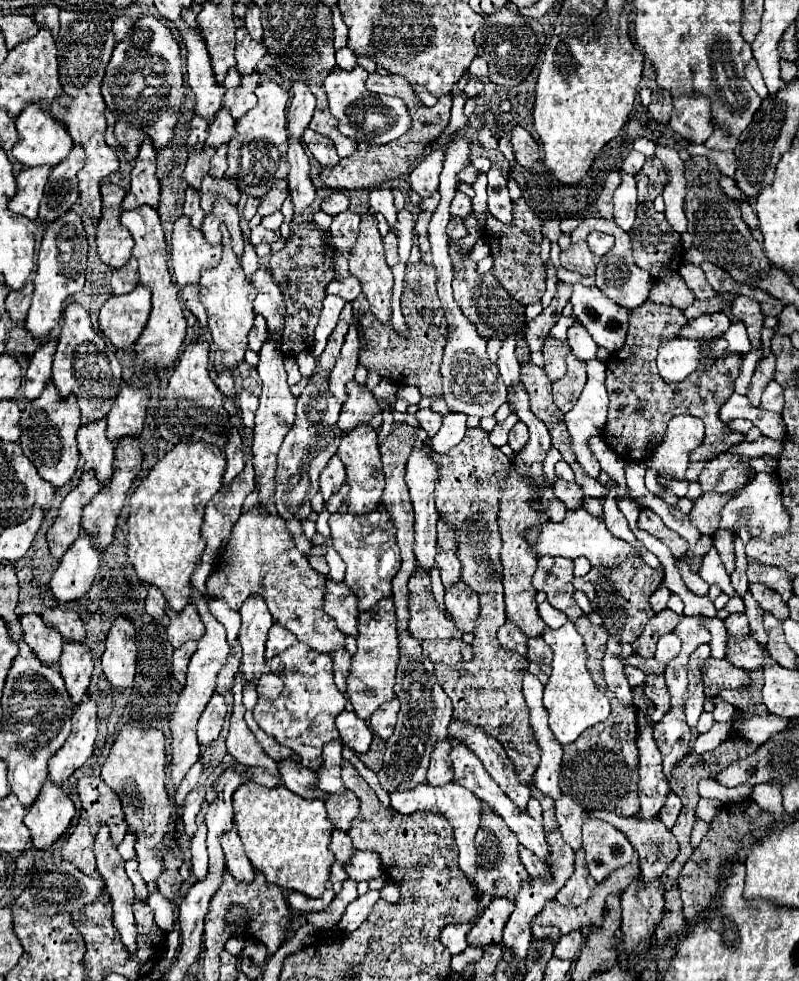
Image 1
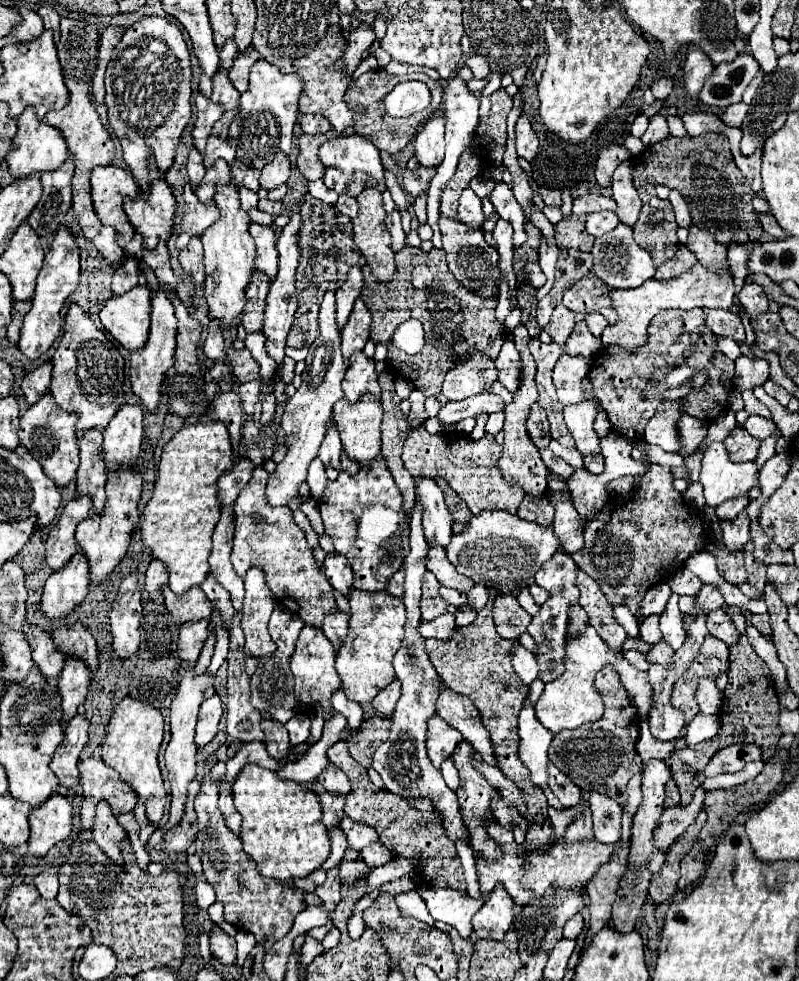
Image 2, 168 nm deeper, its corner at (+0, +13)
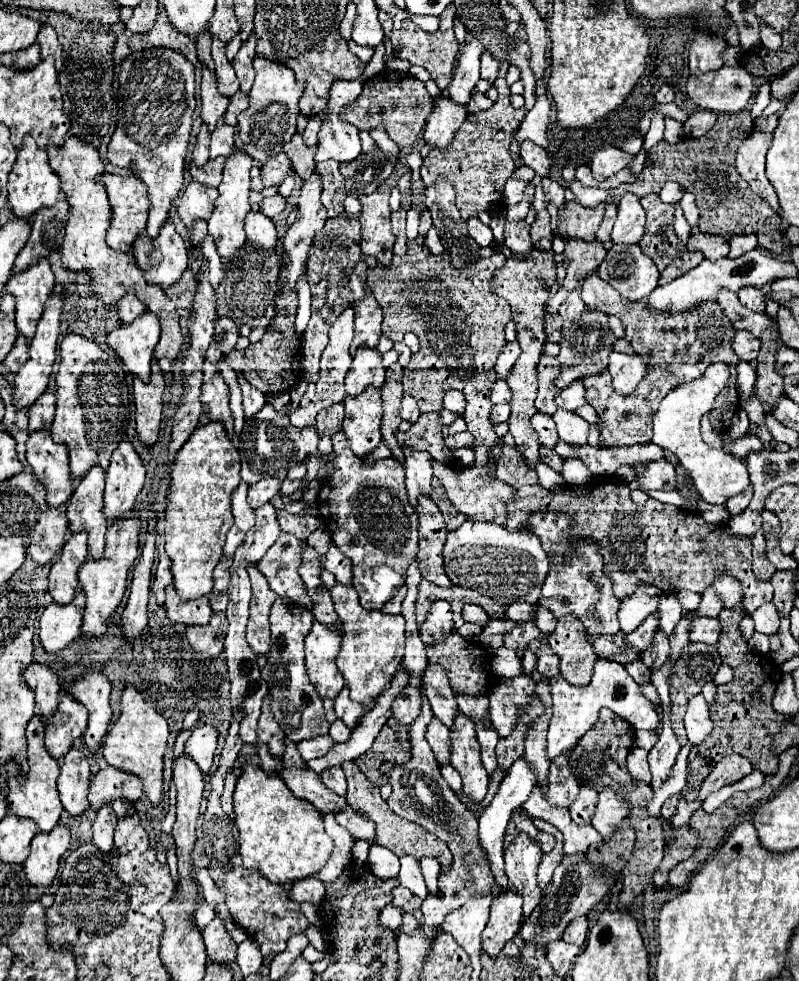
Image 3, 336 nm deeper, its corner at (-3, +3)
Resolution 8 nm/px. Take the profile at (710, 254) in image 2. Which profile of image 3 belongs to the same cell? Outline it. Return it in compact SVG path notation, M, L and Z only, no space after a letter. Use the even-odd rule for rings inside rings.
M698 228L692 230L690 240L686 244L688 252L702 252L706 260L716 262L722 256L728 256L728 242L720 236L712 236L712 234L702 234Z

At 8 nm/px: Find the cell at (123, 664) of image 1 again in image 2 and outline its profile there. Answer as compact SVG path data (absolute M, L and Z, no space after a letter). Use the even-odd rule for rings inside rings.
M131 572L119 588L117 600L113 602L111 618L111 636L113 650L117 656L127 658L139 646L139 622L141 622L141 588L137 582L137 574Z

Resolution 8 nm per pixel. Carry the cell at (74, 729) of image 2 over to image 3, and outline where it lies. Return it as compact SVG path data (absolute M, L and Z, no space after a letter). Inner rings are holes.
M72 746L68 754L60 758L60 776L58 792L64 810L72 816L82 814L88 808L88 782L90 782L90 764L82 748Z

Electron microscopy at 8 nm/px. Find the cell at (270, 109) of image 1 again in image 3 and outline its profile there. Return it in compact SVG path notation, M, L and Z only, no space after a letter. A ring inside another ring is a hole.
M254 58L254 70L256 70L256 80L250 90L250 106L238 116L238 136L244 142L244 152L258 164L262 166L268 162L272 154L280 154L284 144L290 142L292 134L296 132L296 118L300 114L298 110L298 100L300 94L304 92L304 84L296 82L294 72L288 70L282 64L276 64L272 60Z

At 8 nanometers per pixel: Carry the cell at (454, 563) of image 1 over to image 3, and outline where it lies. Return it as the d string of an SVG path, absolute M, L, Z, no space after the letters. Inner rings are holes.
M404 446L404 470L406 470L406 488L410 506L418 510L418 498L420 494L432 492L432 456L428 452L418 452L408 446Z

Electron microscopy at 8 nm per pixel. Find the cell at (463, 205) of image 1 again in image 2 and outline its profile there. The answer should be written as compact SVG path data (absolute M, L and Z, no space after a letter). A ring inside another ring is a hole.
M467 188L461 194L457 216L459 216L459 222L463 222L463 224L467 224L471 228L479 228L479 230L483 228L483 220L485 220L483 204L481 204L481 198L471 188Z

